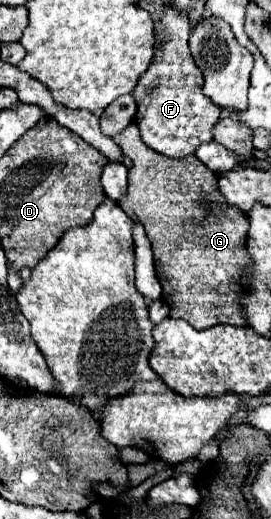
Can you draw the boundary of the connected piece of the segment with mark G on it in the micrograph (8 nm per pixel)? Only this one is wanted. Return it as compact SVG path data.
M130 123L112 139L130 157L128 187L118 203L144 225L162 285L162 299L170 305L170 317L180 317L194 329L218 323L244 327L246 319L238 299L244 287L242 273L252 263L244 245L248 217L234 207L224 207L218 217L204 213L204 199L218 199L220 191L216 187L216 173L196 155L174 159L150 149L142 141L136 123Z

